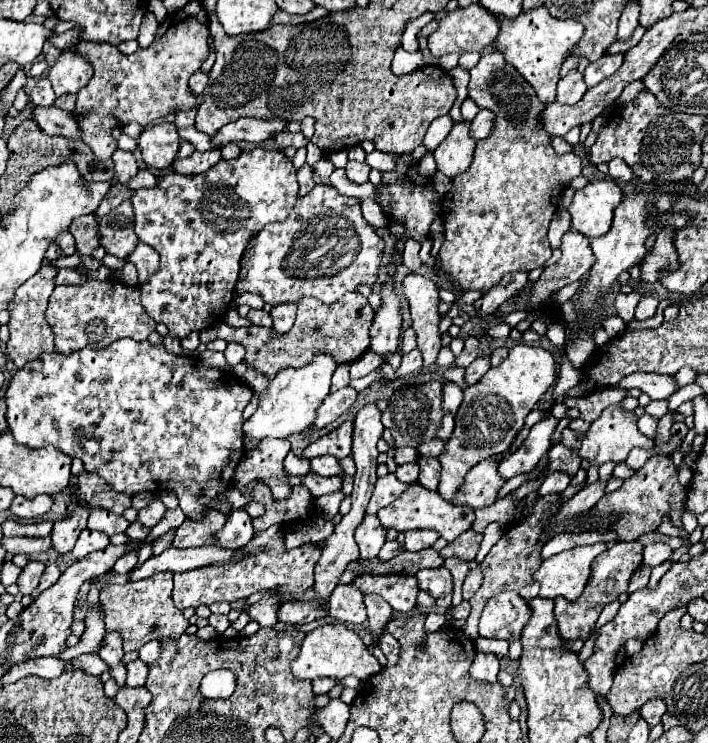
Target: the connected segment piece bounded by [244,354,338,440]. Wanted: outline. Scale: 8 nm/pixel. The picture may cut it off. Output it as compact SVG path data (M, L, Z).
M316 354L314 360L302 368L288 368L278 372L268 380L268 388L258 396L258 410L254 416L244 422L244 434L248 438L288 438L292 434L302 434L308 430L316 418L318 406L330 392L330 378L336 370L334 358L328 354Z

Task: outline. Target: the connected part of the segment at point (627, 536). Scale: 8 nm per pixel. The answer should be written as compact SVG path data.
M658 454L650 458L632 478L624 480L622 488L616 492L606 494L598 504L598 512L612 514L614 510L624 512L624 516L612 526L612 530L620 536L620 540L636 540L646 532L658 530L662 520L672 514L674 510L684 510L686 506L686 490L678 481L678 469L674 466L671 457L666 454Z

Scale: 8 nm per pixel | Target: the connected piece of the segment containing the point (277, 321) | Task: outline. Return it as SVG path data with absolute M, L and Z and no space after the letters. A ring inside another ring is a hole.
M278 304L272 308L270 314L274 318L274 330L288 332L294 324L294 318L296 318L296 304Z

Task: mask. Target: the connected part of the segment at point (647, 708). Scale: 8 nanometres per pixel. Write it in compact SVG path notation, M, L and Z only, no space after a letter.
M652 698L648 700L642 708L640 708L640 714L642 718L650 724L650 726L656 726L662 718L662 714L666 712L666 702L662 702L662 698Z

